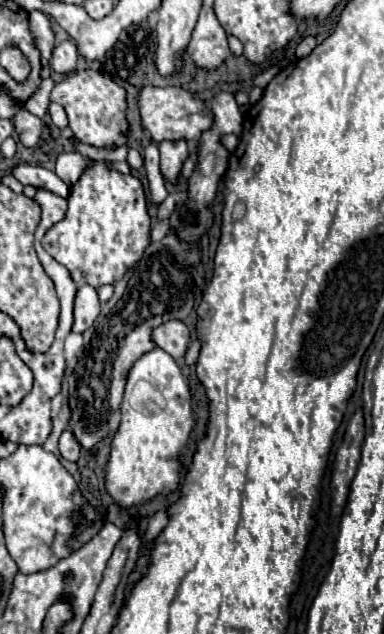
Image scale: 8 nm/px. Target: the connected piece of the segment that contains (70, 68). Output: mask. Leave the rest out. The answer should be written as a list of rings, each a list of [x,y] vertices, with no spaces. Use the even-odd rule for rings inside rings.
[[[63,41],[53,50],[51,68],[63,76],[71,74],[71,72],[75,72],[77,58],[79,58],[77,46],[71,41]]]

